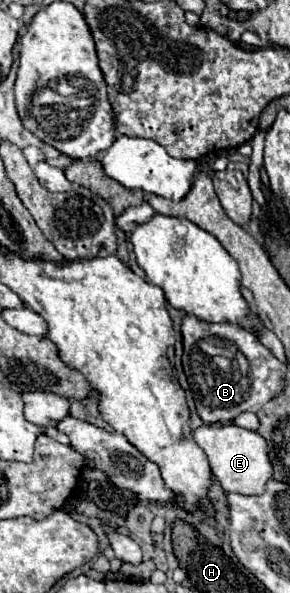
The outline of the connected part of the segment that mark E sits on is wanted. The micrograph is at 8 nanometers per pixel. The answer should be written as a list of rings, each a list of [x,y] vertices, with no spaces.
[[[223,424],[219,428],[201,426],[193,432],[193,438],[207,454],[209,466],[225,492],[237,492],[243,496],[265,492],[267,480],[273,476],[273,466],[267,456],[267,444],[263,436],[233,424]]]

